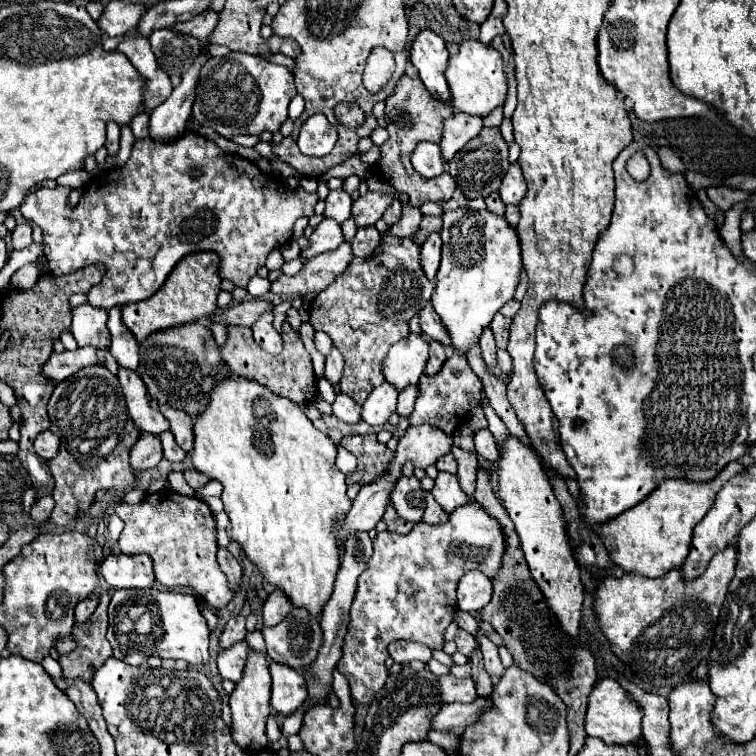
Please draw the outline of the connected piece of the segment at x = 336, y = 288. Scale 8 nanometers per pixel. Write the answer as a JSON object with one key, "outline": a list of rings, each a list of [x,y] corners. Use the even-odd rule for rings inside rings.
{"outline":[[[385,231],[381,235],[381,253],[375,255],[375,259],[363,261],[355,257],[347,271],[311,303],[311,325],[315,331],[327,333],[345,359],[339,389],[359,405],[385,381],[381,361],[389,347],[409,335],[409,319],[431,301],[433,283],[421,269],[419,251],[421,249],[411,239],[395,239]]]}

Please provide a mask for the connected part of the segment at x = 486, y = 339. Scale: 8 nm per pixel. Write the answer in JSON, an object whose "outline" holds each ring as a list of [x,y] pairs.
{"outline":[[[489,327],[483,331],[479,347],[481,347],[481,355],[483,355],[485,365],[497,365],[497,357],[495,357],[497,347],[495,347],[495,339],[493,339],[493,333]]]}

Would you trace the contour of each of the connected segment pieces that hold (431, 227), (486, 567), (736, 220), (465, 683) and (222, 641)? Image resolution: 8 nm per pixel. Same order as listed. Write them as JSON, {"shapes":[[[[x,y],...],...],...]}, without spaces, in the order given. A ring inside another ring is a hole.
{"shapes":[[[[425,215],[423,221],[421,221],[421,225],[419,225],[419,233],[415,233],[415,239],[413,239],[413,241],[415,241],[417,245],[423,245],[423,241],[425,241],[431,233],[441,231],[441,225],[443,225],[441,217],[429,217],[429,215]]],[[[477,501],[455,509],[443,525],[419,521],[407,535],[383,531],[377,533],[373,543],[375,551],[357,581],[343,657],[337,665],[337,671],[347,677],[357,705],[369,705],[383,689],[389,677],[385,667],[389,643],[409,639],[431,649],[443,647],[443,633],[457,613],[455,587],[459,579],[473,569],[493,579],[505,551],[503,527]]],[[[743,202],[736,203],[725,212],[725,220],[720,229],[721,238],[737,259],[742,254],[740,215],[745,210],[746,205]]],[[[445,675],[441,677],[441,699],[445,703],[451,701],[463,701],[463,703],[471,703],[477,697],[475,693],[475,685],[473,679],[459,679],[453,675]]],[[[243,615],[231,617],[229,623],[225,625],[221,637],[219,637],[219,651],[225,651],[225,649],[229,649],[233,643],[243,641],[245,635],[247,635],[247,629],[245,629],[245,617],[243,617]]]]}

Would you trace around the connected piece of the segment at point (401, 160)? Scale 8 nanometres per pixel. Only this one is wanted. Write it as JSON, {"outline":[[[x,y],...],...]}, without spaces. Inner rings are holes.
{"outline":[[[403,75],[399,79],[397,91],[393,97],[389,97],[385,101],[385,107],[387,107],[385,121],[387,121],[389,139],[381,145],[381,159],[377,161],[379,177],[383,177],[387,183],[391,183],[395,187],[395,191],[407,193],[413,205],[423,205],[427,201],[439,203],[439,201],[451,199],[453,191],[457,187],[455,181],[451,179],[451,175],[444,172],[435,179],[425,179],[413,169],[409,157],[419,141],[439,141],[441,139],[443,121],[453,115],[453,107],[435,99],[419,77],[407,77],[407,75]]]}

